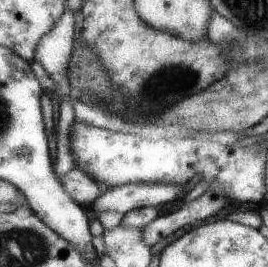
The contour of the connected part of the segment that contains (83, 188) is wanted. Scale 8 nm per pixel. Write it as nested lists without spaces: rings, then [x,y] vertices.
[[[76,168],[70,169],[68,173],[64,175],[57,175],[60,185],[70,198],[80,209],[86,211],[90,206],[90,203],[96,197],[99,197],[104,190],[101,186],[96,185],[89,177],[82,175]]]

